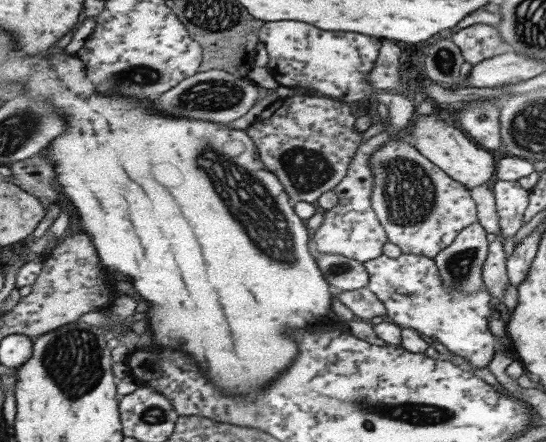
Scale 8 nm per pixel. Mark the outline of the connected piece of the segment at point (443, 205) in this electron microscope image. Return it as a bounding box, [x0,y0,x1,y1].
[369,81,477,259]

